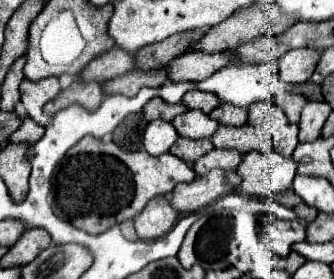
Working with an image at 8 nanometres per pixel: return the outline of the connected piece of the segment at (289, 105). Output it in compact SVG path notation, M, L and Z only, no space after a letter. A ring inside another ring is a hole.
M285 91L285 93L281 93L281 95L275 97L275 103L285 111L287 119L291 123L299 123L299 115L301 115L301 109L307 103L307 99L303 95L299 95L299 93Z

